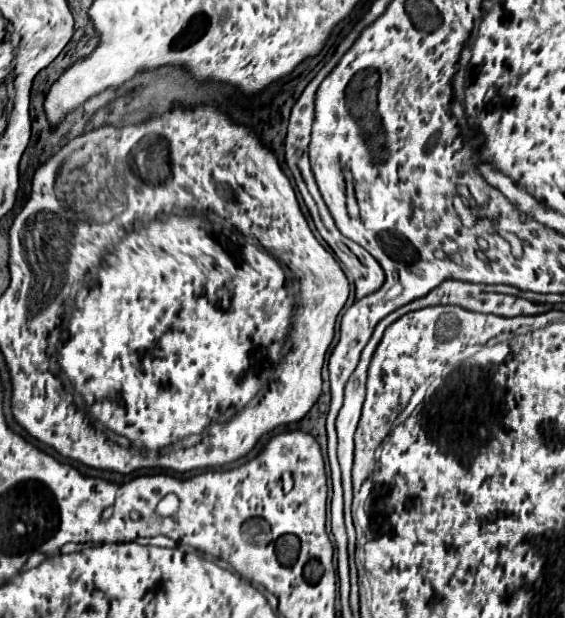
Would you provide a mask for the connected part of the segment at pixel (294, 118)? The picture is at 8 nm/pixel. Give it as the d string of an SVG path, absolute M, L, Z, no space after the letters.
M324 65L324 67L322 67L322 69L318 71L318 73L316 73L316 77L314 77L314 79L312 79L310 83L308 83L308 87L306 87L306 89L304 89L304 93L300 95L300 99L296 101L296 105L294 105L294 109L292 109L292 115L290 115L290 125L288 125L288 135L286 135L286 139L284 142L286 165L291 171L293 178L295 179L296 187L298 186L299 192L301 193L307 208L308 208L308 201L312 201L312 203L316 203L316 201L314 201L314 197L310 195L310 191L308 191L308 185L304 183L304 177L302 177L302 173L300 173L300 169L298 169L298 159L300 159L300 157L308 157L308 163L310 163L309 156L308 156L308 146L310 143L310 131L312 131L312 123L314 123L314 93L318 91L318 85L320 85L320 83L324 81L324 77L326 77L328 73L330 73L330 69L328 69L328 65Z

